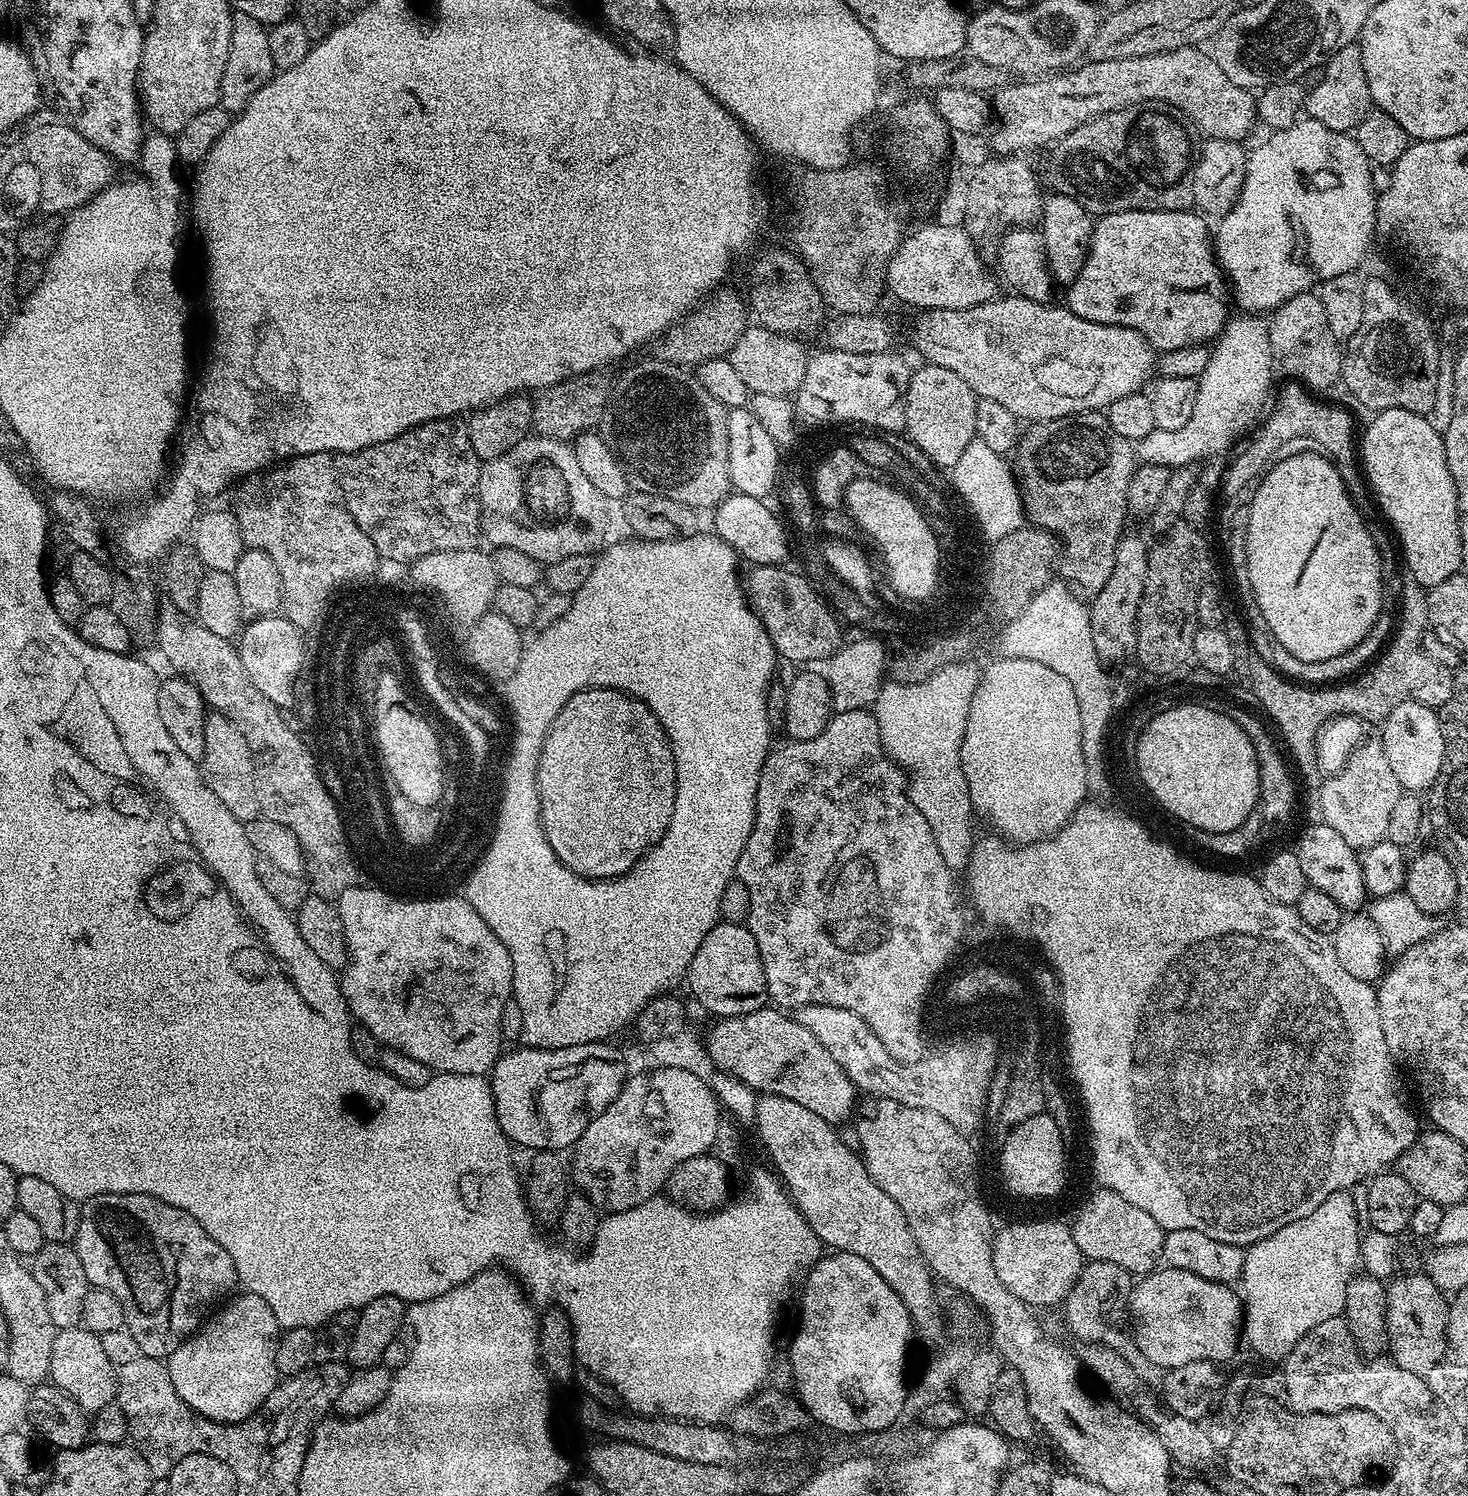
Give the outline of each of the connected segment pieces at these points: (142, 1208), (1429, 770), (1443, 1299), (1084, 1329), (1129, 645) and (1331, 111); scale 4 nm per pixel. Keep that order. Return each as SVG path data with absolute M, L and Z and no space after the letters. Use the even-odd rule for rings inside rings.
M107 1192L83 1201L80 1204L80 1221L74 1247L82 1262L82 1270L86 1270L89 1285L93 1288L110 1290L110 1294L114 1294L114 1298L118 1298L118 1302L122 1302L124 1323L130 1330L130 1334L134 1334L134 1338L138 1341L140 1355L153 1356L156 1360L164 1360L172 1356L174 1350L178 1350L181 1342L188 1339L197 1328L201 1327L202 1321L209 1315L208 1307L216 1303L219 1305L233 1291L231 1288L237 1287L238 1284L234 1262L230 1258L230 1254L226 1254L226 1250L222 1250L222 1246L218 1246L218 1242L214 1242L214 1238L210 1238L210 1234L206 1234L206 1230L202 1230L202 1226L198 1226L198 1222L194 1222L194 1218L190 1218L190 1214L186 1214L186 1210L178 1210L178 1206L170 1206L166 1202L146 1194L110 1194Z
M1407 698L1401 700L1382 721L1380 741L1386 750L1390 767L1398 777L1401 789L1417 794L1431 789L1433 782L1438 778L1438 770L1442 770L1444 757L1444 731L1437 709L1422 706L1422 702L1414 702Z
M1423 1271L1412 1272L1409 1276L1399 1276L1391 1281L1393 1284L1387 1285L1387 1351L1392 1363L1402 1366L1402 1370L1410 1370L1410 1374L1422 1373L1426 1371L1429 1362L1440 1364L1444 1359L1450 1300Z
M1088 1260L1074 1286L1062 1301L1064 1320L1081 1345L1098 1344L1105 1339L1104 1327L1112 1324L1120 1315L1128 1312L1128 1302L1132 1299L1134 1287L1133 1273L1114 1266L1114 1262Z
M1121 535L1114 554L1110 578L1092 597L1088 608L1090 630L1093 632L1094 650L1103 665L1120 664L1136 650L1136 619L1142 602L1142 590L1146 586L1149 545L1140 536Z
M1359 43L1342 46L1328 57L1320 74L1320 81L1313 88L1309 87L1304 97L1307 119L1322 122L1322 126L1330 126L1330 130L1351 133L1374 107L1370 98L1370 82L1366 82L1366 70L1362 66Z

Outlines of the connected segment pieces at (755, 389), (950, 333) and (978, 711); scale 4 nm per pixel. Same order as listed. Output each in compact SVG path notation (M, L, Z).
M748 326L726 359L746 382L749 393L772 394L791 397L799 392L804 384L810 352L803 348L801 341L794 336L783 336L769 328Z
M1007 295L968 309L921 311L912 324L913 346L925 356L927 363L952 370L977 397L994 398L994 402L1006 406L1010 414L1024 422L1063 420L1089 410L1107 409L1110 402L1141 391L1143 384L1153 379L1158 356L1138 330L1084 320L1067 306L1051 308L1053 305L1048 302L1039 304L1025 296Z
M997 658L987 669L983 669L980 684L976 687L974 698L970 702L970 718L966 722L966 738L962 742L962 770L966 774L966 786L970 790L970 802L977 817L985 816L999 835L1013 845L1033 844L1036 840L1045 839L1054 832L1056 825L1071 812L1086 788L1086 770L1080 760L1079 717L1076 711L1076 701L1072 690L1060 678L1055 670L1042 666L1039 662L1027 661L1026 658Z

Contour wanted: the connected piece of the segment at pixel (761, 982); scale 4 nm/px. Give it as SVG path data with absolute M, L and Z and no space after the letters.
M717 922L702 938L702 946L690 958L686 985L692 993L691 999L696 1000L713 1017L741 1016L765 1007L769 1003L768 986L762 958L758 954L758 942L754 942L754 934L744 924Z

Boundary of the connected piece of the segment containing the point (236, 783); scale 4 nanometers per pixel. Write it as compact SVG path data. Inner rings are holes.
M213 711L205 715L204 729L206 730L206 750L202 750L202 758L198 761L200 779L206 782L214 798L218 798L218 802L222 802L222 806L226 806L230 814L234 814L234 818L242 822L257 819L257 800L256 796L253 796L252 769L248 760L248 751L244 746L244 740L240 739L239 732L236 732L234 722L230 722L230 718L226 718L221 712Z

